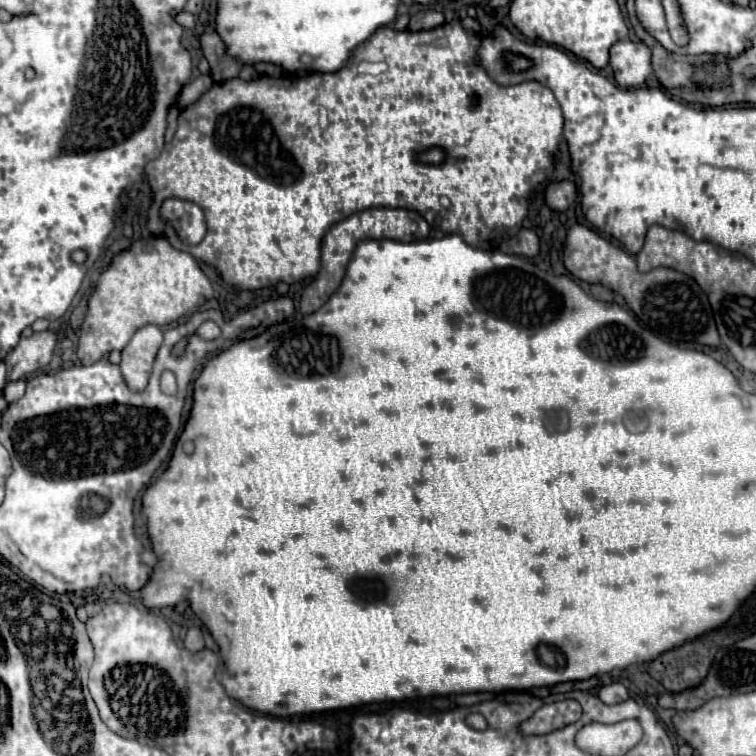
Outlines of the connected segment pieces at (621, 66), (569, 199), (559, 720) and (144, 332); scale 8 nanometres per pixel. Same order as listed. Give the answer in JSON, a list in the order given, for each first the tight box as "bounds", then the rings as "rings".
[{"bounds":[610,41,652,87],"rings":[[[618,41],[610,49],[610,67],[620,87],[642,87],[652,73],[652,49],[642,41]]]},{"bounds":[544,181,578,211],"rings":[[[560,181],[560,183],[548,185],[544,197],[546,197],[548,207],[558,209],[558,211],[566,211],[570,205],[576,203],[578,189],[576,189],[576,185],[572,181]]]},{"bounds":[518,699,578,737],"rings":[[[566,699],[566,701],[540,707],[530,719],[518,725],[518,731],[524,737],[546,735],[550,731],[556,731],[558,727],[566,727],[576,721],[578,721],[578,703],[572,699]]]},{"bounds":[120,325,162,391],"rings":[[[146,325],[138,329],[122,351],[120,371],[126,379],[130,391],[144,391],[148,385],[148,377],[152,373],[152,363],[156,359],[158,347],[162,345],[162,329],[156,325]]]}]

